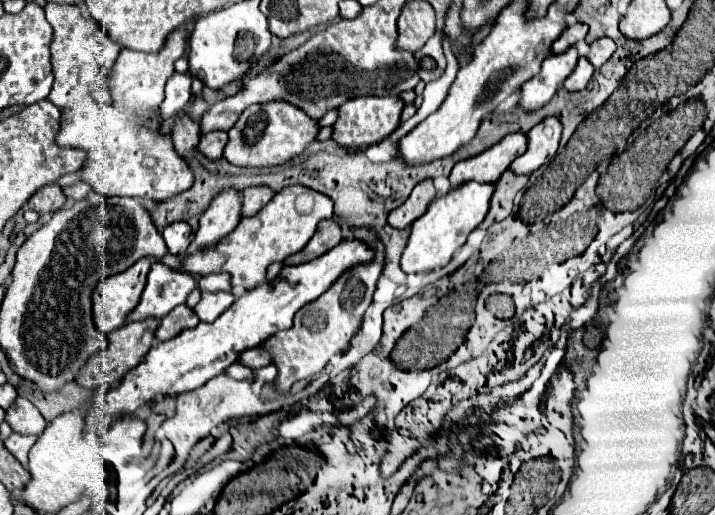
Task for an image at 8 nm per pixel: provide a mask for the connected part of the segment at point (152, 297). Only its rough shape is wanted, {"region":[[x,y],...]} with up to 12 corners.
{"region":[[155,260],[125,324],[167,316],[195,278]]}

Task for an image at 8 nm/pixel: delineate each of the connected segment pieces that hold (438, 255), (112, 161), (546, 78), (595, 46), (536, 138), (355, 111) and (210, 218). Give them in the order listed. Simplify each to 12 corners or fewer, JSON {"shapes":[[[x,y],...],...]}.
{"shapes":[[[465,182],[411,224],[403,272],[447,266],[495,184]],[[47,4],[55,144],[103,196],[165,202],[193,172],[113,106],[121,46],[79,6]],[[577,46],[543,60],[525,82],[523,110],[545,106],[575,70]],[[611,38],[589,46],[587,60],[601,68],[617,50]],[[545,118],[529,130],[529,148],[511,168],[531,174],[561,140],[561,122]],[[359,96],[339,106],[333,140],[381,142],[401,124],[399,96]],[[225,188],[201,216],[193,246],[205,248],[239,224],[243,198]]]}

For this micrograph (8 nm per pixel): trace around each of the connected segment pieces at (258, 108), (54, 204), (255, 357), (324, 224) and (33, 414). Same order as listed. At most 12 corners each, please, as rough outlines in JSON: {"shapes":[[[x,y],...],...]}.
{"shapes":[[[287,102],[249,106],[229,130],[235,166],[277,166],[315,140]],[[47,184],[27,206],[37,214],[63,208],[67,198],[57,184]],[[251,348],[239,362],[257,370],[271,364],[265,348]],[[321,220],[301,252],[283,264],[311,262],[343,240],[335,220]],[[25,398],[11,404],[5,420],[17,434],[41,434],[41,412]]]}

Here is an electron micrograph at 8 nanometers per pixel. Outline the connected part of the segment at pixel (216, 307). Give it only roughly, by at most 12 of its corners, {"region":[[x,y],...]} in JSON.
{"region":[[203,292],[193,310],[213,322],[233,304],[231,292]]}

